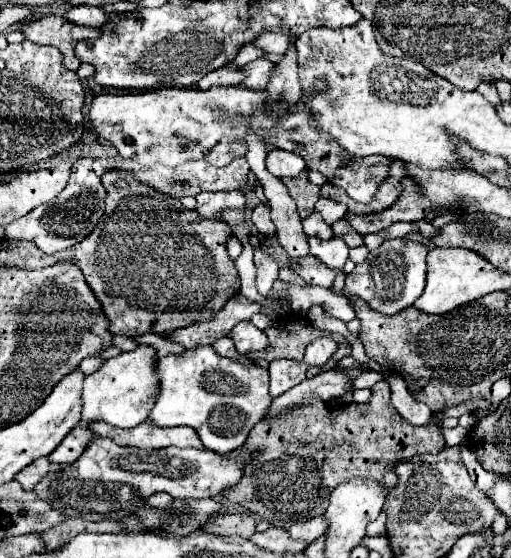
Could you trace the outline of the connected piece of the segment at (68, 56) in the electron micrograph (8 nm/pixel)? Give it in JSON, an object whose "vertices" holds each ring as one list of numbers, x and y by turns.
{"vertices":[[45,16,41,20,33,20,27,26,19,26,19,30,27,36,27,40,35,44,55,46,63,54,63,64,69,70,77,70,81,60,75,58,75,44,87,38,99,38,99,28,77,26,63,16]]}

